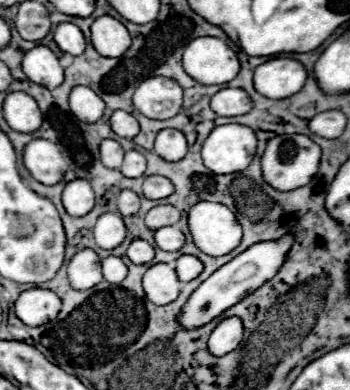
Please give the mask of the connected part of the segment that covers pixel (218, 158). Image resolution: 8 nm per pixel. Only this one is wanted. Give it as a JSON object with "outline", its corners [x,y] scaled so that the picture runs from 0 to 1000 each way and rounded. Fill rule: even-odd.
{"outline":[[[691,318],[617,323],[577,374],[583,426],[611,446],[691,441],[731,395],[731,344]]]}

